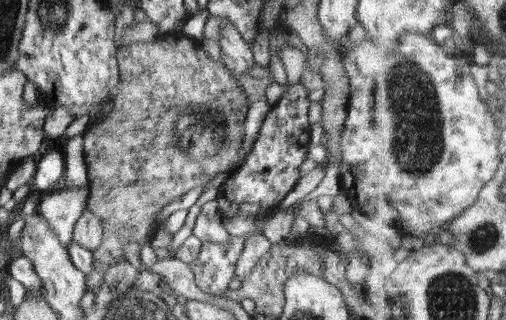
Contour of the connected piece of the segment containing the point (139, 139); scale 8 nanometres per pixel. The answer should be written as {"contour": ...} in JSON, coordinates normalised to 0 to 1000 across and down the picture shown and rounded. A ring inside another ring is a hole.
{"contour":[[[348,97],[324,103],[296,131],[265,131],[251,144],[239,144],[231,159],[231,200],[235,209],[235,259],[221,303],[221,338],[211,366],[196,375],[188,400],[168,406],[164,419],[166,497],[172,516],[172,547],[176,569],[176,613],[172,616],[170,647],[178,650],[182,669],[194,672],[204,709],[204,750],[194,778],[184,784],[186,844],[206,853],[213,831],[249,813],[245,797],[245,763],[249,756],[269,756],[277,772],[292,766],[296,741],[318,703],[316,684],[310,684],[310,666],[340,625],[354,622],[375,591],[395,584],[411,572],[431,538],[447,531],[470,494],[470,466],[482,431],[482,381],[490,347],[490,303],[482,278],[462,247],[457,222],[435,188],[421,188],[399,153],[397,125],[377,119]]]}

